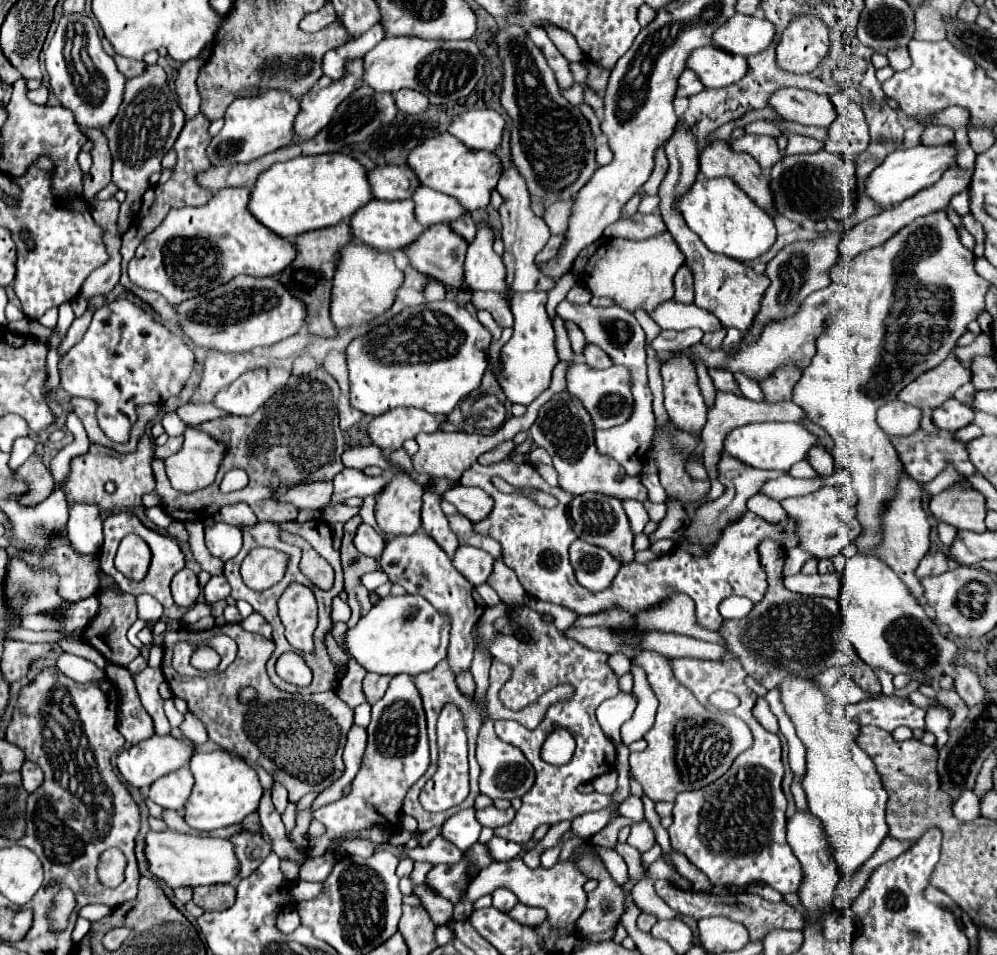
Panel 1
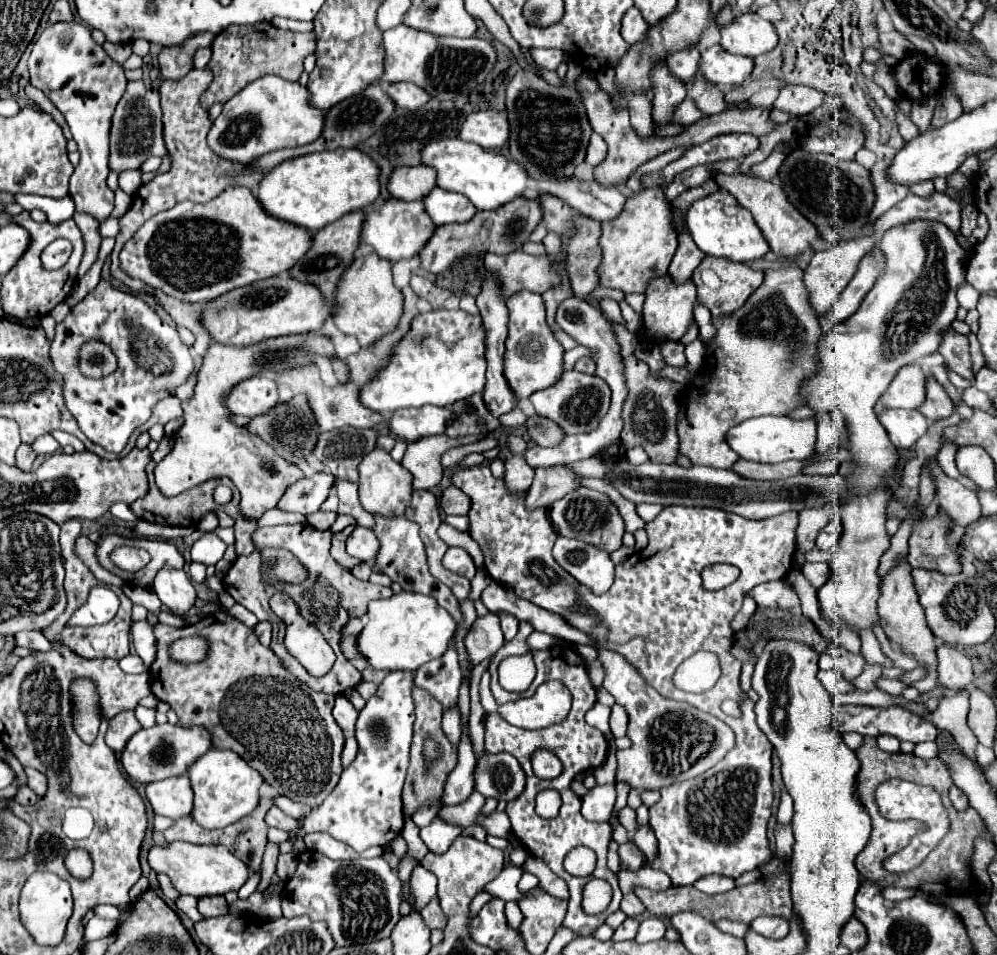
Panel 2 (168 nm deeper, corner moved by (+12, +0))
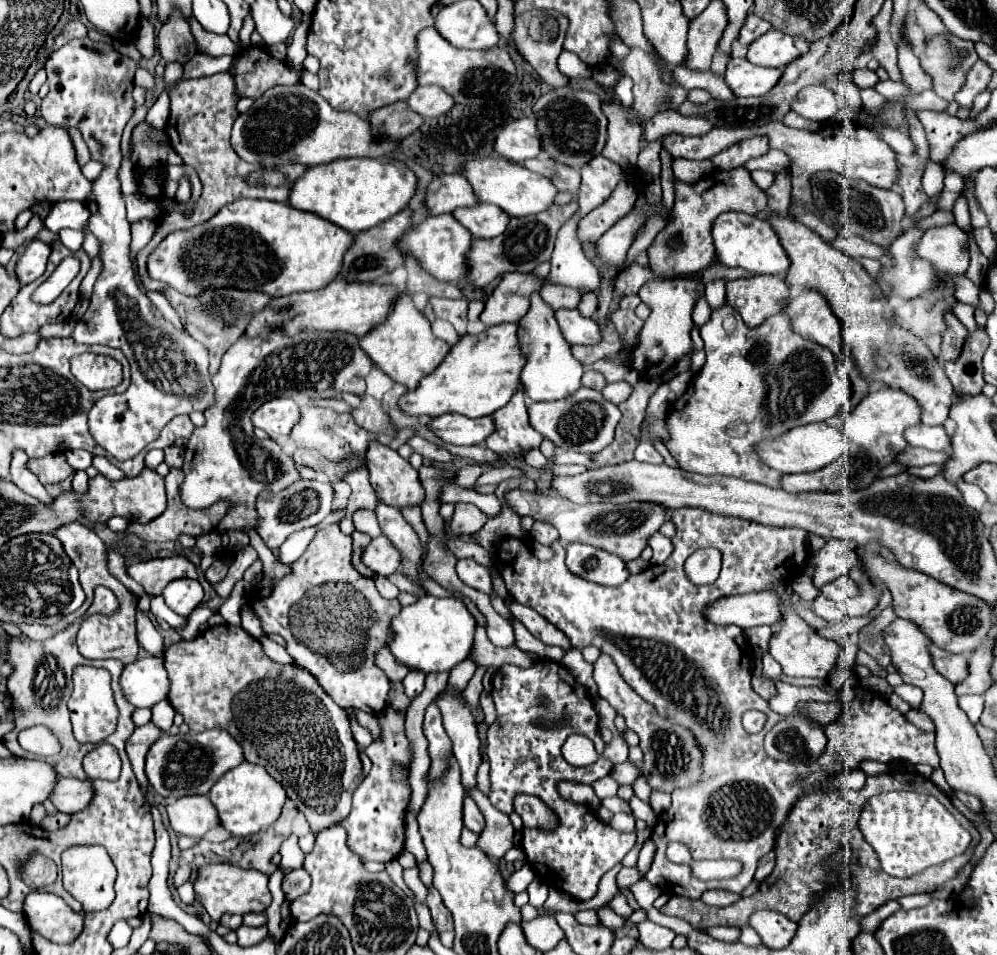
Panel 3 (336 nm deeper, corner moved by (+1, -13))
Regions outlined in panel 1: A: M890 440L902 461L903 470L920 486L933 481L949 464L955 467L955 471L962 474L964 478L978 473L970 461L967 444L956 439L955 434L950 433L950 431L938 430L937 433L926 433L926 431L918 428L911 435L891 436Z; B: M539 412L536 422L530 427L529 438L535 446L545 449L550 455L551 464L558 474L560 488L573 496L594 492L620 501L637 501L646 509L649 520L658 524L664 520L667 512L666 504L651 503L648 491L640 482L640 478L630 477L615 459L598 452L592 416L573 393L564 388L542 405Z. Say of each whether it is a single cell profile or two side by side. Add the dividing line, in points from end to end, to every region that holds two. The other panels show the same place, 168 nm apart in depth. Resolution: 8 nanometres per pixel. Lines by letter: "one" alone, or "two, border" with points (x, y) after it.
A: one
B: one

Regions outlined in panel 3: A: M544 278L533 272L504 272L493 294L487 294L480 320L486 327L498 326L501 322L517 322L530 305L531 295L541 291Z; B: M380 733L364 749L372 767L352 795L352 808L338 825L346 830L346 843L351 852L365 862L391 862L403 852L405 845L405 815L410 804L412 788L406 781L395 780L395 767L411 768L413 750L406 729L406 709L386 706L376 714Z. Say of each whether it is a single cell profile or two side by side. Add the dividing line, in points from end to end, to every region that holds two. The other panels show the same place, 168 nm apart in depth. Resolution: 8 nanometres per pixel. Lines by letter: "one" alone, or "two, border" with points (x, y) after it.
A: one
B: one

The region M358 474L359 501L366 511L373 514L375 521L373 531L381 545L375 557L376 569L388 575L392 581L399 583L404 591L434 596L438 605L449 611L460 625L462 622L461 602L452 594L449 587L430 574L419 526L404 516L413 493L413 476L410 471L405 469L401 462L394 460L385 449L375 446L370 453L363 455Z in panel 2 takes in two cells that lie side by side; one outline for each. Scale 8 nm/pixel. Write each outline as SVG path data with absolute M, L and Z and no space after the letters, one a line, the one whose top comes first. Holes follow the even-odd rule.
M375 446L370 453L363 455L358 474L359 501L366 511L384 516L404 516L413 493L413 476L401 462L394 460L382 447Z
M373 514L373 519L375 521L373 531L381 545L378 555L375 557L376 569L379 569L382 574L388 575L392 581L399 583L404 591L434 596L438 605L449 611L457 624L460 625L462 622L461 602L452 594L449 587L430 574L427 566L426 550L423 547L418 524L409 521L405 516Z

